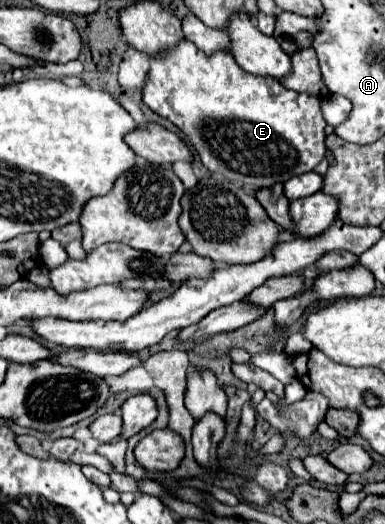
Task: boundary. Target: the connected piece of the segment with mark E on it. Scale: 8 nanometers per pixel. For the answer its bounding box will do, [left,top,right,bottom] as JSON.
[142,39,326,187]

